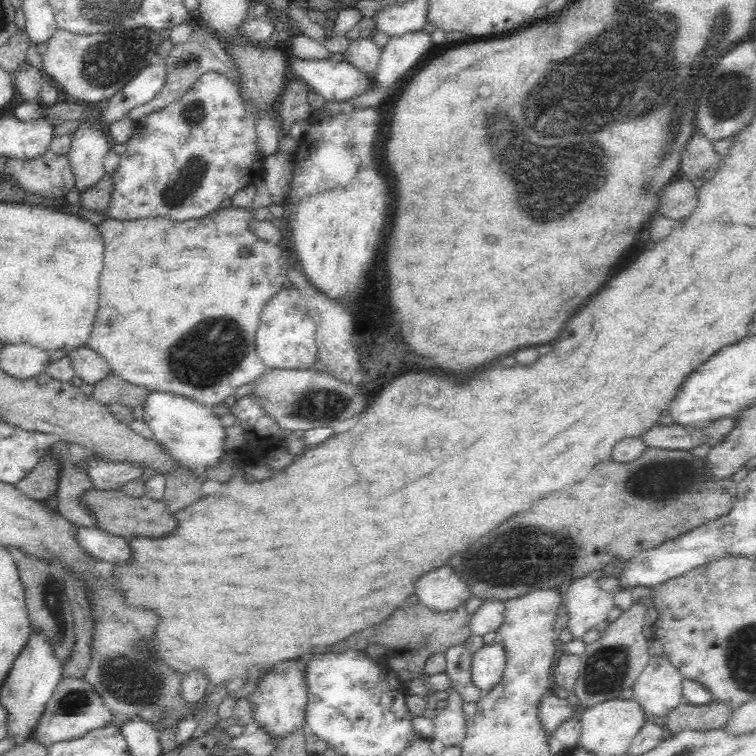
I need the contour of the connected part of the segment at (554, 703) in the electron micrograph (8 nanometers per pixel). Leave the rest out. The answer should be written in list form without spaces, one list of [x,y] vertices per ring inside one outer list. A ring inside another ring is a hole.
[[[544,693],[537,704],[537,717],[548,738],[572,713],[578,713],[578,709],[570,705],[567,698],[558,698],[554,694]]]

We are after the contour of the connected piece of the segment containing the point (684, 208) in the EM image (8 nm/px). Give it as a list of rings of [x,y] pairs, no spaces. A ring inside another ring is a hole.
[[[677,177],[661,192],[657,212],[670,218],[690,216],[696,208],[697,188],[691,180]]]

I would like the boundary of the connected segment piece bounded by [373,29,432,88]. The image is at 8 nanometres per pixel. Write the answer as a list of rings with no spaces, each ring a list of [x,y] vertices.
[[[420,29],[404,31],[402,36],[391,36],[384,46],[382,59],[374,74],[374,86],[390,86],[396,78],[404,76],[418,60],[432,48],[432,36]]]

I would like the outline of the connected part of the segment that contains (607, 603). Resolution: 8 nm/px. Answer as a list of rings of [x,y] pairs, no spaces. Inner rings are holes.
[[[595,575],[574,579],[562,596],[566,607],[568,632],[572,638],[583,638],[596,625],[605,625],[609,612],[615,607],[614,594],[600,589]]]

